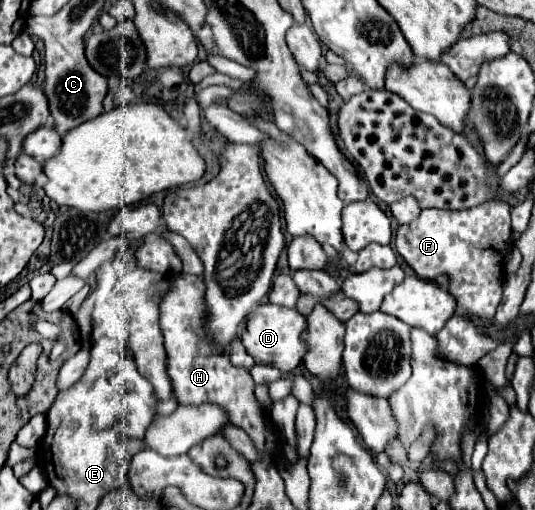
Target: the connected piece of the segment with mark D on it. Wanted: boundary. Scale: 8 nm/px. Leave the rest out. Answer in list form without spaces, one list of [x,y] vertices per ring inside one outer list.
[[[260,303],[252,313],[246,315],[244,325],[240,329],[240,339],[256,363],[274,365],[284,373],[290,373],[294,367],[298,367],[306,353],[306,343],[300,339],[304,327],[306,319],[296,309],[288,309],[274,303]]]

